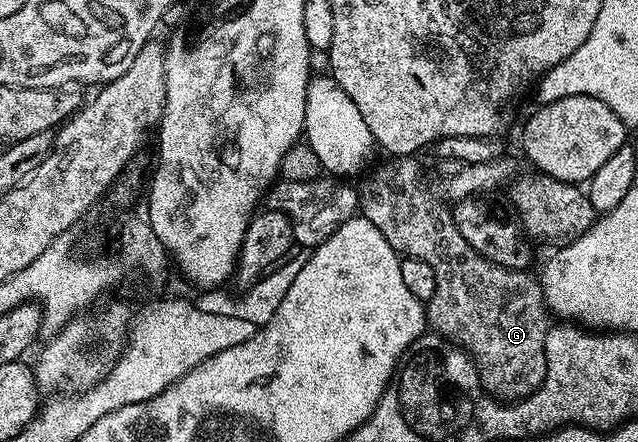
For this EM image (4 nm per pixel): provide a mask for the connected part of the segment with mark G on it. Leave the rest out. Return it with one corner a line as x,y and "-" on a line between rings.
399,156
386,161
359,184
359,212
369,219
379,234
383,234
383,238
387,238
387,242
391,242
398,254
420,258
435,270
435,294
431,294
427,302
428,327
444,340
468,352
481,376
481,387
490,396
496,396
502,402
530,396
547,374
545,339
551,327
551,313
545,306
540,279
536,275
528,276
528,271
519,268
499,266
471,250
467,238
463,238
459,226
455,226
452,211
440,199
432,200
428,190
421,185
421,168
413,156

